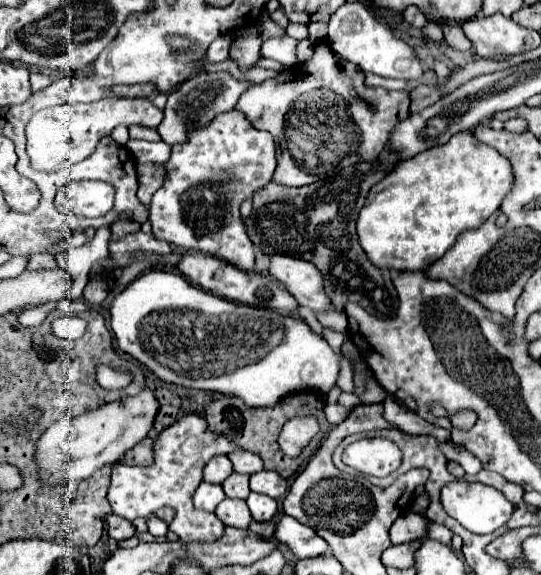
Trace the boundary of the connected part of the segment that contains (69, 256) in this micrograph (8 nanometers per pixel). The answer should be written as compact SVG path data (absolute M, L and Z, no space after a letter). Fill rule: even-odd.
M100 227L90 243L56 255L60 267L64 267L70 273L70 291L68 291L70 299L82 297L82 289L88 283L88 271L92 263L108 255L108 237L110 237L110 227Z

